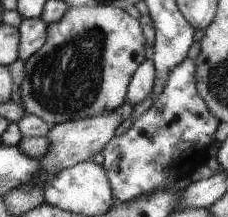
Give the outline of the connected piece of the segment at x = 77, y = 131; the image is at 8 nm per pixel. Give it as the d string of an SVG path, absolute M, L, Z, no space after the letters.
M116 110L99 114L98 116L87 116L63 122L59 125L52 125L47 139L50 148L41 159L43 166L50 172L56 172L62 168L77 165L78 162L91 160L91 158L102 152L106 143L110 142L123 128L120 115Z

